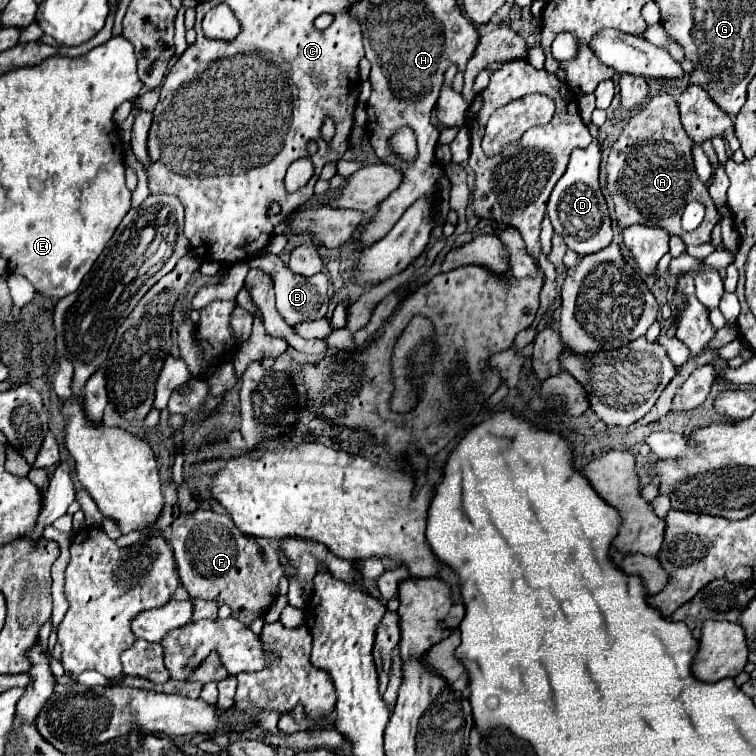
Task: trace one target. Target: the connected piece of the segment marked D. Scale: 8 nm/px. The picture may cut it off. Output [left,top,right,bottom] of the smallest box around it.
[547,127,613,255]

